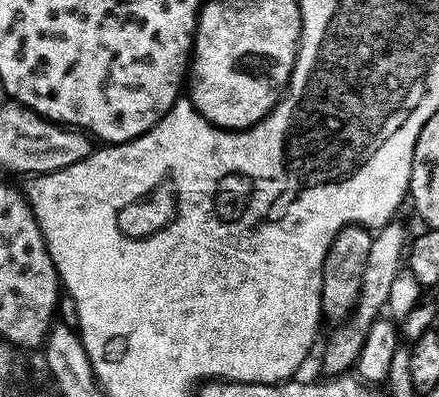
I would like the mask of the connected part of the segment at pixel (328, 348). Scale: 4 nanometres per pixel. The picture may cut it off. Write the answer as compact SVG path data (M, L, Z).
M388 222L378 229L371 237L369 246L369 263L365 265L365 274L361 277L361 294L357 298L357 306L342 324L330 329L331 337L323 348L323 368L328 377L342 376L354 369L361 348L365 346L365 336L369 334L369 326L378 316L384 313L387 303L391 300L391 291L395 288L395 279L399 276L399 266L405 260L407 237L401 225Z

